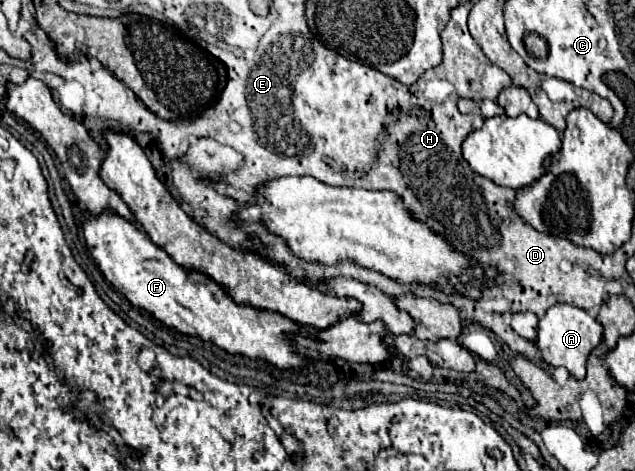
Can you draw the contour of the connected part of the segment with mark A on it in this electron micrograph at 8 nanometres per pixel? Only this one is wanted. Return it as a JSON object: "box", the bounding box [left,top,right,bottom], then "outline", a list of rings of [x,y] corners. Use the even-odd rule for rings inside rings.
{"box":[536,304,602,380],"outline":[[[554,304],[538,324],[536,346],[542,352],[542,358],[552,366],[564,366],[574,378],[582,380],[586,376],[586,360],[590,352],[600,344],[602,328],[600,324],[582,308],[570,304]]]}

